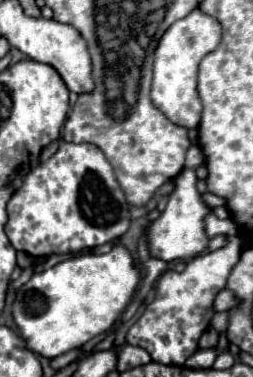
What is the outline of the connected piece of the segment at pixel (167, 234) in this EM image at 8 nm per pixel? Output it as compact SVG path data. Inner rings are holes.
M183 170L175 178L175 190L169 196L169 202L161 216L151 222L149 228L149 250L151 256L161 258L165 262L175 262L175 260L191 260L197 254L207 250L207 234L205 234L205 218L213 210L203 202L201 194L197 192L197 176L193 170Z

